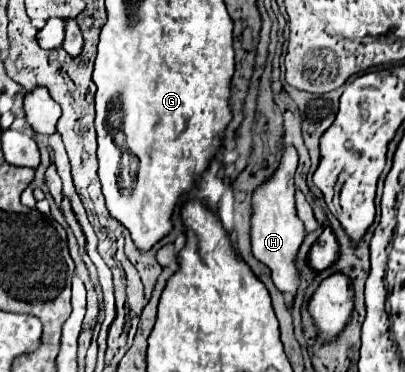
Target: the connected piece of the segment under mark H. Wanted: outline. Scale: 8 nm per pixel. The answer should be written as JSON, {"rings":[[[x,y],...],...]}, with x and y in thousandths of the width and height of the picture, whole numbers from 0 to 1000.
{"rings":[[[704,363],[694,368],[694,384],[699,384],[699,411],[694,411],[689,449],[674,460],[674,470],[654,492],[644,492],[625,513],[620,653],[625,653],[625,685],[669,723],[669,745],[674,745],[674,761],[684,766],[684,777],[694,788],[728,793],[733,766],[738,766],[738,739],[723,712],[723,696],[753,637],[753,616],[728,573],[728,535],[723,535],[723,519],[728,519],[723,470],[733,454],[738,417],[733,417],[733,401],[723,395],[723,384],[714,384],[704,374]]]}

